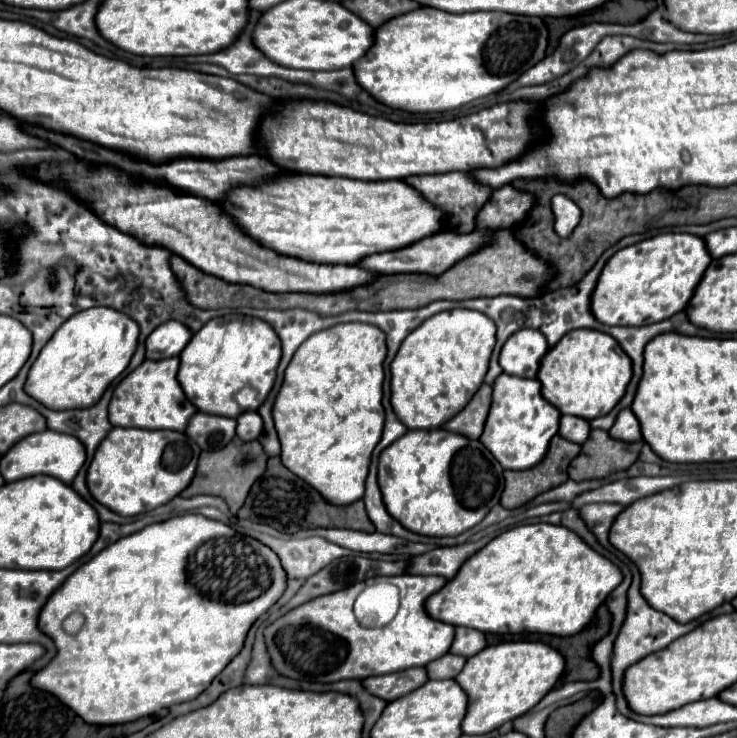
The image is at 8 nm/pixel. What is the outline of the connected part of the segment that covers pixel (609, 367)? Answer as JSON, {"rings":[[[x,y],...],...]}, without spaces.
{"rings":[[[572,330],[568,332],[554,348],[550,348],[544,356],[544,362],[540,362],[538,380],[542,384],[542,396],[560,410],[560,414],[580,416],[586,420],[594,420],[598,416],[606,416],[626,394],[626,388],[632,380],[632,360],[622,352],[620,344],[598,330]]]}

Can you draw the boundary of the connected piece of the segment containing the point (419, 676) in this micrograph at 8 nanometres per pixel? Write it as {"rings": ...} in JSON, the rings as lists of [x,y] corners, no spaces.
{"rings":[[[408,668],[402,672],[392,672],[392,674],[372,676],[362,680],[362,684],[370,694],[386,702],[392,702],[404,694],[410,694],[412,690],[424,686],[424,682],[428,682],[426,668]]]}

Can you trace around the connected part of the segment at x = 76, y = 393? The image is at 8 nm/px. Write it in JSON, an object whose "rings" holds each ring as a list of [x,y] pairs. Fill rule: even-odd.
{"rings":[[[106,306],[88,308],[68,318],[64,326],[60,326],[60,330],[56,330],[56,334],[48,340],[28,372],[24,390],[52,410],[92,406],[100,400],[114,378],[118,378],[126,370],[130,358],[136,352],[136,346],[138,326],[136,322],[132,322],[132,318],[126,318],[126,314],[120,314]]]}

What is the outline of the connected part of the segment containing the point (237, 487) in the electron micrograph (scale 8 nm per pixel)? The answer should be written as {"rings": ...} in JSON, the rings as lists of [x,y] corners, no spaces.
{"rings":[[[236,436],[228,446],[214,450],[214,452],[202,452],[200,454],[196,476],[194,476],[192,484],[180,496],[190,498],[196,494],[216,494],[216,496],[222,496],[228,502],[230,512],[236,514],[240,510],[240,506],[244,504],[252,484],[264,474],[266,462],[268,462],[268,456],[266,456],[266,452],[258,440],[242,442]]]}

